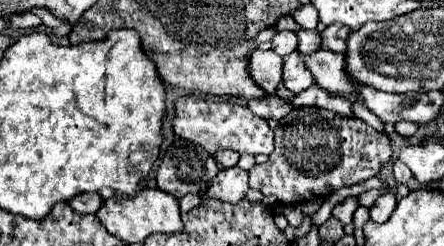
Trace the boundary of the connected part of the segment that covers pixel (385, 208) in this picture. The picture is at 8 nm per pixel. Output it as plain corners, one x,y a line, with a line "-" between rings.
383,193
375,205
371,207
371,213
369,217
375,221
375,223
385,223
389,219
389,215
395,211
397,207
397,197
393,193

